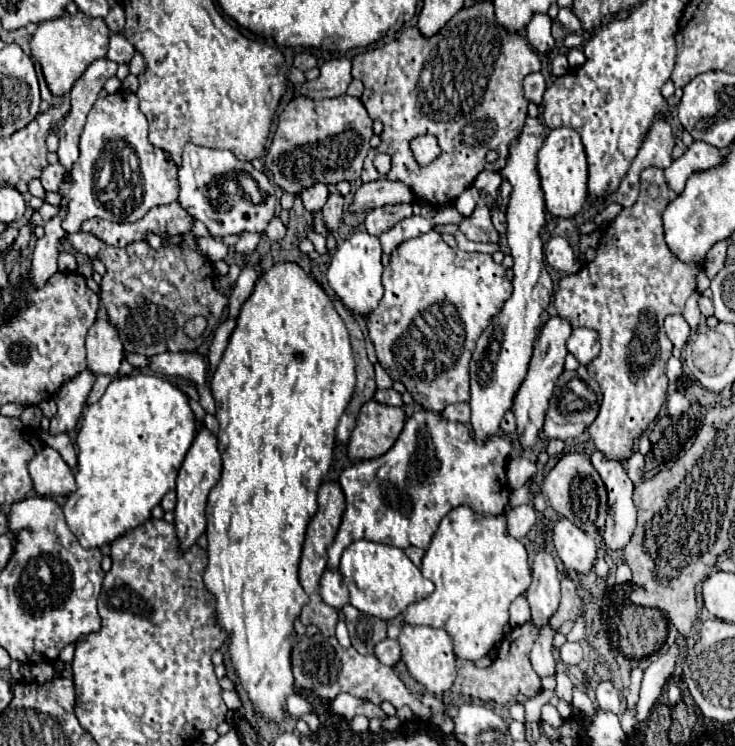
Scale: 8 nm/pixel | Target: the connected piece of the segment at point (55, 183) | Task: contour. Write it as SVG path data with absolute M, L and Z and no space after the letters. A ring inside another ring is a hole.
M57 162L57 164L49 164L49 166L43 170L43 174L41 174L43 188L45 188L45 190L53 190L53 192L59 190L59 184L63 182L63 178L65 178L65 170L63 170L63 166L61 166L59 162Z

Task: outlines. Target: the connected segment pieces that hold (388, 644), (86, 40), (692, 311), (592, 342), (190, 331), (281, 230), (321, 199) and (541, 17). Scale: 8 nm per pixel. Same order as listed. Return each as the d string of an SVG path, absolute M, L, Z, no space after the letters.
M385 638L381 642L375 644L373 648L373 654L377 656L377 660L385 666L395 666L401 658L401 648L399 648L399 642L397 640L391 640L391 638Z
M77 12L73 16L41 22L37 32L31 38L31 54L41 64L41 70L51 94L65 96L67 92L71 92L73 84L91 62L107 56L107 44L109 44L109 28L105 20L89 18L83 12Z
M691 294L687 298L687 304L685 304L685 310L683 310L683 316L685 320L689 322L689 326L695 330L697 324L699 324L699 318L701 318L701 312L699 312L699 306L697 306L697 300L699 300L699 294Z
M575 328L567 340L567 350L581 362L589 364L599 354L599 340L597 332L589 328Z
M195 316L195 318L191 318L191 322L187 322L187 324L185 324L185 334L187 334L189 338L197 338L197 336L201 336L201 334L203 334L205 326L207 326L205 318Z
M276 216L269 222L265 233L271 241L277 242L285 237L286 231L286 226Z
M313 184L313 188L305 188L305 192L301 192L301 200L305 210L309 212L317 212L323 208L323 204L327 202L329 190L325 184Z
M535 14L531 22L525 28L529 44L537 52L549 52L555 46L555 40L551 36L551 18L547 14Z

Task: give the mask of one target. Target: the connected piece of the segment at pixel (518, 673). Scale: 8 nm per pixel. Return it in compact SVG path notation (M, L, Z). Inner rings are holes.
M527 622L523 626L513 628L511 634L507 634L501 640L497 648L497 658L491 662L491 666L477 668L469 660L457 660L457 680L453 682L451 692L477 698L481 702L493 702L499 706L507 706L519 692L525 694L527 698L537 696L541 692L541 678L537 676L537 672L533 670L529 662L529 652L531 652L535 638L537 638L537 628L531 622Z

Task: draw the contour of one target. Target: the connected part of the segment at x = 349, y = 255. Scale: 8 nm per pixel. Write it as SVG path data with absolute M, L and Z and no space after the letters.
M355 232L351 238L347 238L337 252L333 254L333 260L327 270L329 286L333 288L335 296L349 308L353 314L367 316L373 312L383 296L381 286L381 244L377 244L377 236L371 236L367 232Z

